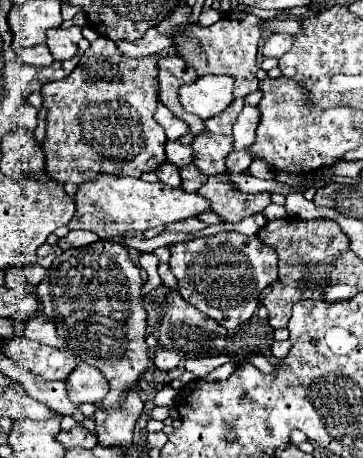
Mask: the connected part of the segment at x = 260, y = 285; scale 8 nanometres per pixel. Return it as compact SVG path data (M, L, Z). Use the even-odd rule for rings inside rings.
M219 232L213 236L199 236L187 242L171 244L169 250L169 266L179 280L181 298L205 316L217 320L227 330L247 322L257 310L257 294L277 280L277 252L263 244L257 236ZM235 250L245 254L249 266L235 266Z

